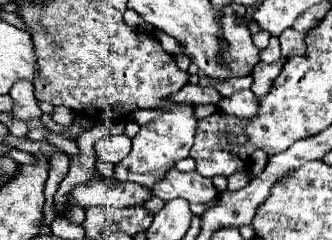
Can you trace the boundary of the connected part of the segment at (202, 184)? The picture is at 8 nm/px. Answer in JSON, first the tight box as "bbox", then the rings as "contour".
{"bbox":[152,168,216,204],"contour":[[[174,168],[154,184],[152,194],[166,202],[184,198],[192,204],[204,204],[216,198],[210,178],[202,178],[198,172],[178,172]]]}

